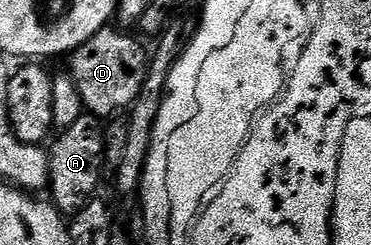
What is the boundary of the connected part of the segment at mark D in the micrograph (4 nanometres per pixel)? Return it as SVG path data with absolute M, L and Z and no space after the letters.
M114 25L100 29L100 33L77 47L68 59L68 74L80 89L86 111L103 121L109 121L121 111L122 114L129 112L136 97L140 97L148 70L148 51L146 55L145 49L132 36L121 35L117 29Z

